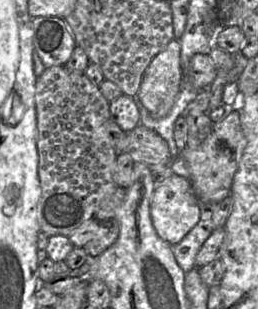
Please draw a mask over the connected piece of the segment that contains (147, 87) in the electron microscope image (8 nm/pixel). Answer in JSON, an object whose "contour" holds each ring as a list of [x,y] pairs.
{"contour":[[[172,39],[147,67],[136,99],[153,118],[164,118],[176,102],[181,81],[181,47]]]}

